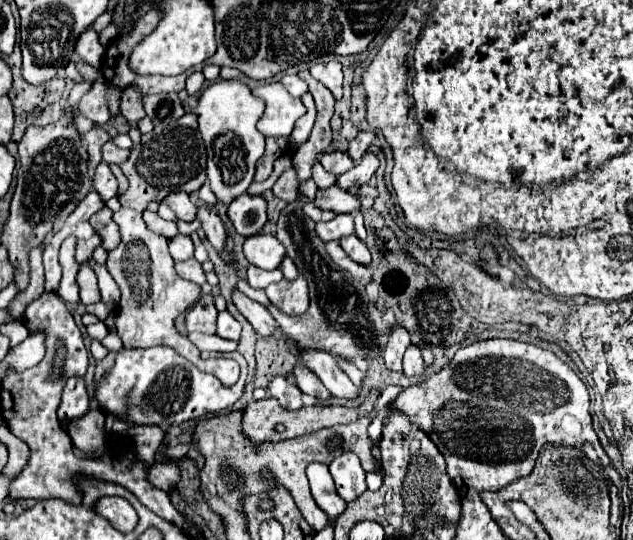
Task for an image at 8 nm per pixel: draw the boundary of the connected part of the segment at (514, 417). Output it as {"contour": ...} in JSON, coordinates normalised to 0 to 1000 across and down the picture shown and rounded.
{"contour":[[[769,628],[728,643],[712,672],[665,709],[643,717],[618,746],[618,754],[640,761],[652,783],[675,798],[675,806],[703,843],[706,876],[725,906],[728,920],[735,924],[736,917],[747,924],[750,944],[757,944],[757,909],[788,909],[814,887],[833,880],[842,869],[858,820],[908,828],[921,817],[934,817],[946,850],[962,861],[962,846],[953,835],[934,787],[930,728],[924,709],[874,650],[842,635],[814,628]]]}

